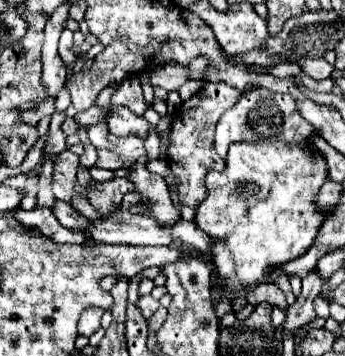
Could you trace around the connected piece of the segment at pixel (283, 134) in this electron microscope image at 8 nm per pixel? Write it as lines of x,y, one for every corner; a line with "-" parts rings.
257,89
251,93
243,93
237,105
221,115
215,129
215,149
219,157
225,157
229,145
237,141
279,139
285,143
303,143
311,131
313,131
313,125
297,113
295,99
289,93
271,93
265,89

